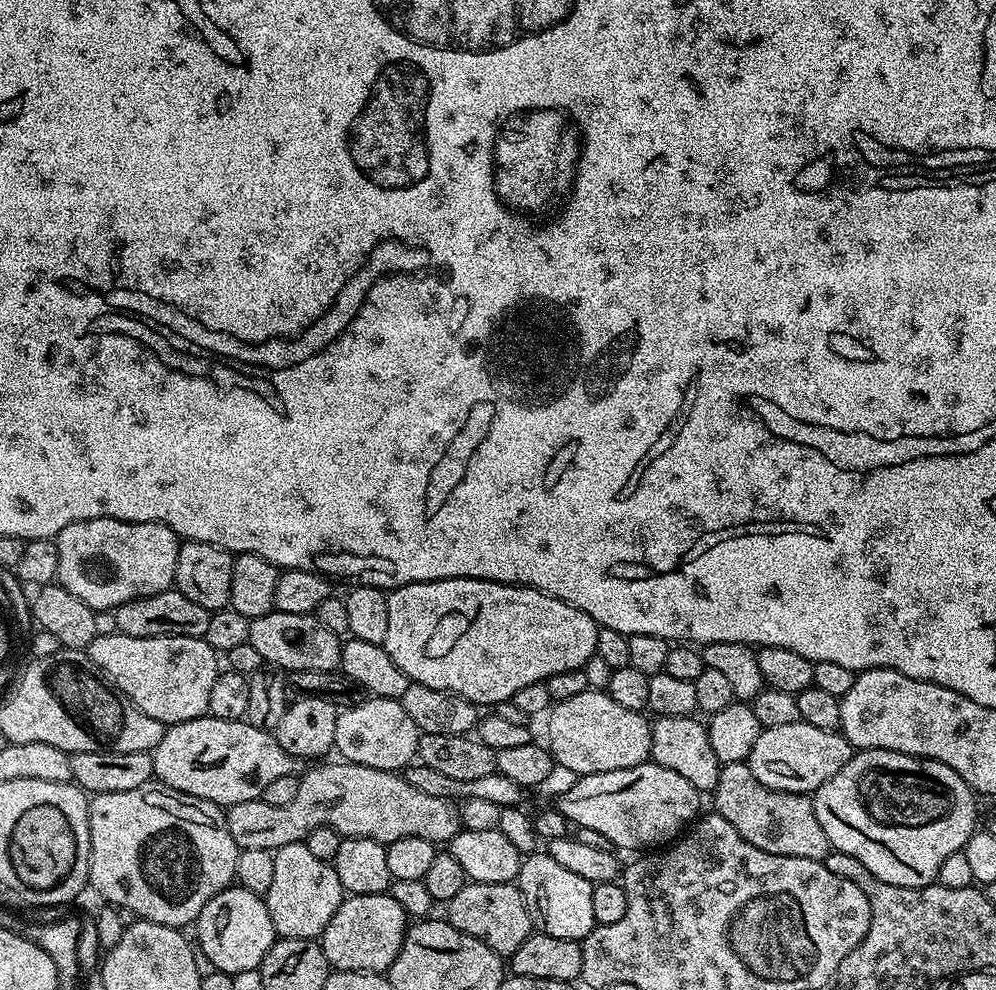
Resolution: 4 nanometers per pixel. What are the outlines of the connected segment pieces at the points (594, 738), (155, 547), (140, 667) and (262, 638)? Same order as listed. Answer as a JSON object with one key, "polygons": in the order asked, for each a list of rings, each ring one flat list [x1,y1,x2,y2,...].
{"polygons":[[[589,690,553,703,547,713,546,747,555,763,574,770,577,777,626,770,645,763,652,754,652,726,644,712,626,710,604,690]],[[99,516,93,520,74,522,55,536,58,546,58,574,56,580,74,598,82,598,86,606,106,612,122,606,122,602,137,600,139,596,153,596,169,591,176,582,178,550,181,541,174,530,154,522,126,522]],[[116,631,96,635,86,651,96,669,150,718,158,718,158,722,171,726,207,713,210,689,218,675,218,653,204,639,130,638]],[[273,610,267,612,265,616,248,621,248,625,250,634,247,643,254,646,254,650,258,650,258,654,262,654,265,665,271,666,273,669,285,668,285,673,291,674,294,672,334,672,340,667,341,637,330,634,330,630,326,630,326,626,322,626,322,622,318,622,315,615,286,614]]]}

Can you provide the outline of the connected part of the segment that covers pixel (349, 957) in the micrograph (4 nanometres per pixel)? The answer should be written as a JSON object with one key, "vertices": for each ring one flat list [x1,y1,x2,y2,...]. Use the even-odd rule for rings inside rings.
{"vertices":[[388,892,378,894,349,895,338,906,334,918,318,942,326,954,329,969,337,972,379,972,387,973,398,950,402,950,404,935,410,927,410,917,394,902]]}

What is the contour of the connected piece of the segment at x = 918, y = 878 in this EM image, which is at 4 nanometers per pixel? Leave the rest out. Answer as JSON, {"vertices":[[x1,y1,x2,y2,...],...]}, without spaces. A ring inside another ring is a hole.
{"vertices":[[866,748,852,755,846,762,846,766,842,766,842,770,834,774,834,778,830,778,822,786,816,788,812,796,812,805,814,814,818,814,818,823,822,825,822,830,826,830,826,838,835,851,850,854,850,858,858,858,858,862,862,862,862,866,866,866,866,870,870,870,870,874,874,874,874,878,882,882,890,882,894,886,907,888,925,888,928,884,936,883,936,875,938,870,942,870,942,862,946,862,950,854,963,852,966,842,973,832,977,831,975,799,977,800,977,797,972,788,966,782,962,782,962,778,958,778,958,774,950,770,950,766,942,766,942,762,922,760,919,756,907,756,901,752,891,752,881,748]]}

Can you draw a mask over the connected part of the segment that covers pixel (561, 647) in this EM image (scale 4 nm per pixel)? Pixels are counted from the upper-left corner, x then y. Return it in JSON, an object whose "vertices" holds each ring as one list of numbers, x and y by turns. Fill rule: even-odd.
{"vertices":[[470,578,427,580,421,584,407,584,401,588,391,589,388,592,388,605,390,606,390,619,382,646,386,650,386,654,390,654,390,658,394,658,394,666,398,666,398,670,402,670,402,674,406,674,413,684,430,686,434,690,453,692,477,706,485,706,484,704,495,706,511,701,512,695,518,690,522,690,522,686,543,684,554,674,583,668,584,663,591,656,596,655,598,625,594,622,594,618,590,618,590,614,586,614,545,592,539,592,533,588,523,588,521,584,499,584,493,580,471,580]]}

